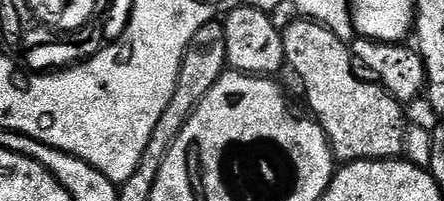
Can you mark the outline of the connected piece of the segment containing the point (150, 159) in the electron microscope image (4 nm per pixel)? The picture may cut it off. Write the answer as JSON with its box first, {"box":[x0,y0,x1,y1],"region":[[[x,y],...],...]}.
{"box":[137,22,227,185],"region":[[[222,22],[203,23],[201,29],[197,29],[197,33],[193,33],[189,41],[187,51],[183,54],[183,60],[179,66],[179,80],[175,86],[175,92],[171,95],[167,108],[161,113],[155,131],[151,135],[151,141],[147,144],[147,154],[143,157],[141,170],[137,175],[137,179],[140,179],[144,185],[154,183],[155,173],[163,161],[163,156],[167,154],[168,147],[171,146],[171,140],[183,130],[187,118],[199,106],[199,100],[209,93],[209,89],[219,80],[219,76],[224,74],[226,67],[227,50],[223,40]]]}

